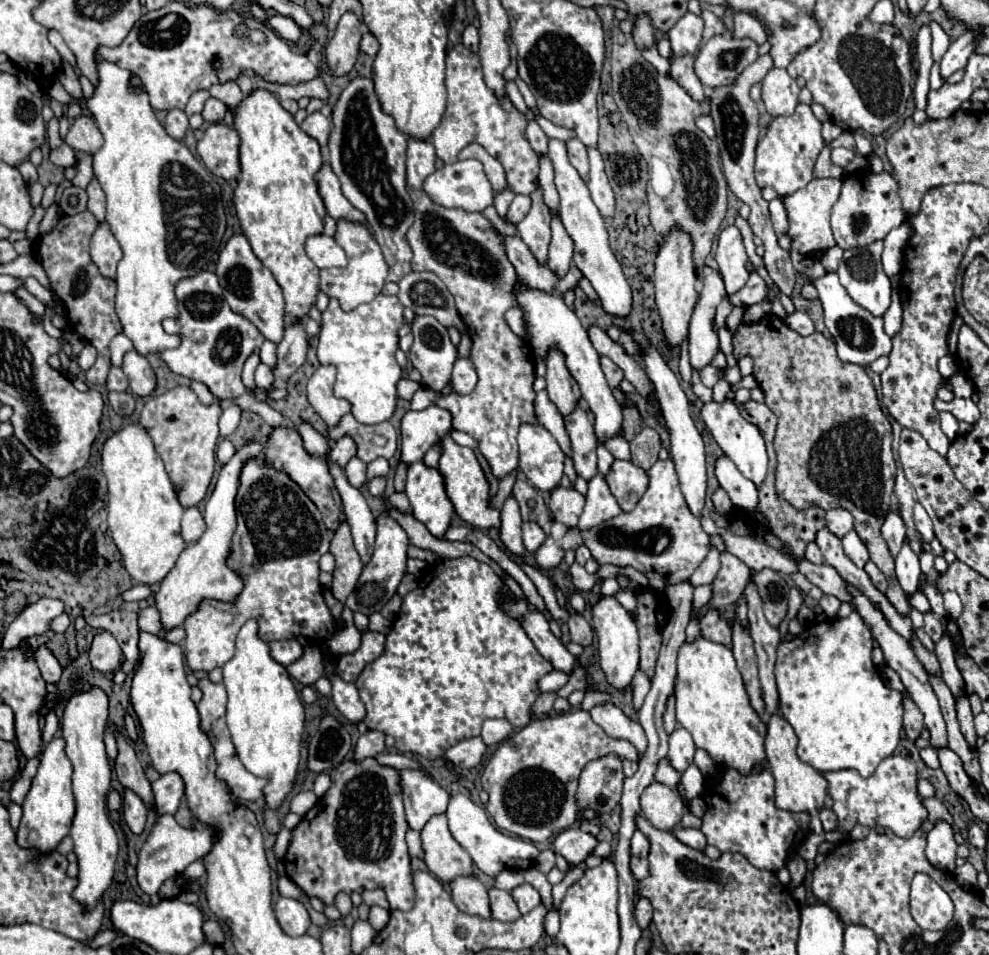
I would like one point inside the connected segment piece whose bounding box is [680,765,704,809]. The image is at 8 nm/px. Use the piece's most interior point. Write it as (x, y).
(692, 780)

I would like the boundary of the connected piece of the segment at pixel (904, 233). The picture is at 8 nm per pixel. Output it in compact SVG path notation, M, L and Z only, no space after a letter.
M904 219L904 223L900 227L894 227L884 239L882 265L888 277L900 273L900 263L904 257L904 243L908 243L908 235L912 235L912 223Z

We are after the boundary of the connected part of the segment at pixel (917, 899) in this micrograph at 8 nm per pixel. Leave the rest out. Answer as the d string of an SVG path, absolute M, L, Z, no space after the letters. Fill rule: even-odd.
M918 873L912 880L910 907L914 921L922 929L930 929L930 931L944 929L950 923L954 911L948 893L924 873Z

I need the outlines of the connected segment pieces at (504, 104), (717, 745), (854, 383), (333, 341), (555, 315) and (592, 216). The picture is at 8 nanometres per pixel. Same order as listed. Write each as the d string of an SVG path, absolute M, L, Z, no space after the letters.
M462 43L454 45L446 55L446 87L448 107L440 125L432 131L430 141L436 147L436 155L444 163L454 163L458 153L470 145L482 145L492 157L496 157L504 171L508 187L516 194L530 195L538 183L538 155L526 139L526 117L520 113L508 95L498 97L482 77L482 65L476 53L468 51Z
M704 637L690 645L682 645L678 653L678 679L676 679L676 721L688 729L696 747L704 749L714 763L732 767L742 775L768 767L764 739L768 733L766 723L756 715L750 705L746 687L732 651L724 645L710 643Z
M772 313L764 315L756 323L742 321L740 331L732 335L732 345L736 359L742 359L746 355L752 357L752 375L764 391L764 403L778 417L774 437L774 451L778 461L776 493L780 495L780 499L792 503L792 507L796 507L798 511L804 511L804 507L820 507L826 511L834 507L848 509L854 515L854 529L858 537L870 551L870 561L874 561L888 579L886 597L898 613L910 613L910 603L894 575L894 557L880 535L880 525L884 523L884 517L892 505L896 463L892 455L892 425L878 403L872 379L860 365L840 361L832 339L826 339L818 331L804 337Z
M378 295L368 305L360 305L348 313L340 309L336 299L330 299L328 309L322 313L318 361L338 369L334 395L346 399L354 419L364 425L388 421L396 407L396 381L402 377L402 369L394 353L398 347L396 333L402 325L402 309L398 297Z
M518 281L516 287L518 287L516 301L518 301L518 307L522 309L524 329L526 329L526 335L528 335L528 343L534 349L534 355L544 359L544 355L548 355L548 351L552 347L556 347L558 351L564 351L566 367L572 373L572 377L578 381L580 391L582 391L582 399L590 405L592 413L596 415L596 423L594 423L596 437L600 441L606 441L606 439L618 435L620 427L622 427L620 405L616 403L616 399L612 395L612 389L608 387L606 377L600 369L598 353L592 347L586 329L580 327L580 321L576 319L574 311L570 311L564 305L560 295L548 295L546 291L536 291L536 289L528 287L528 283L524 283L524 281Z
M548 139L548 157L554 165L556 173L556 189L560 193L560 219L564 223L564 229L574 241L576 255L574 255L574 265L590 279L592 287L596 289L602 307L606 313L612 315L628 315L632 307L632 291L630 285L620 269L620 263L616 261L610 245L608 245L608 233L606 233L606 221L602 219L598 207L594 205L586 183L580 179L578 171L568 163L568 153L566 153L566 143L560 139Z

